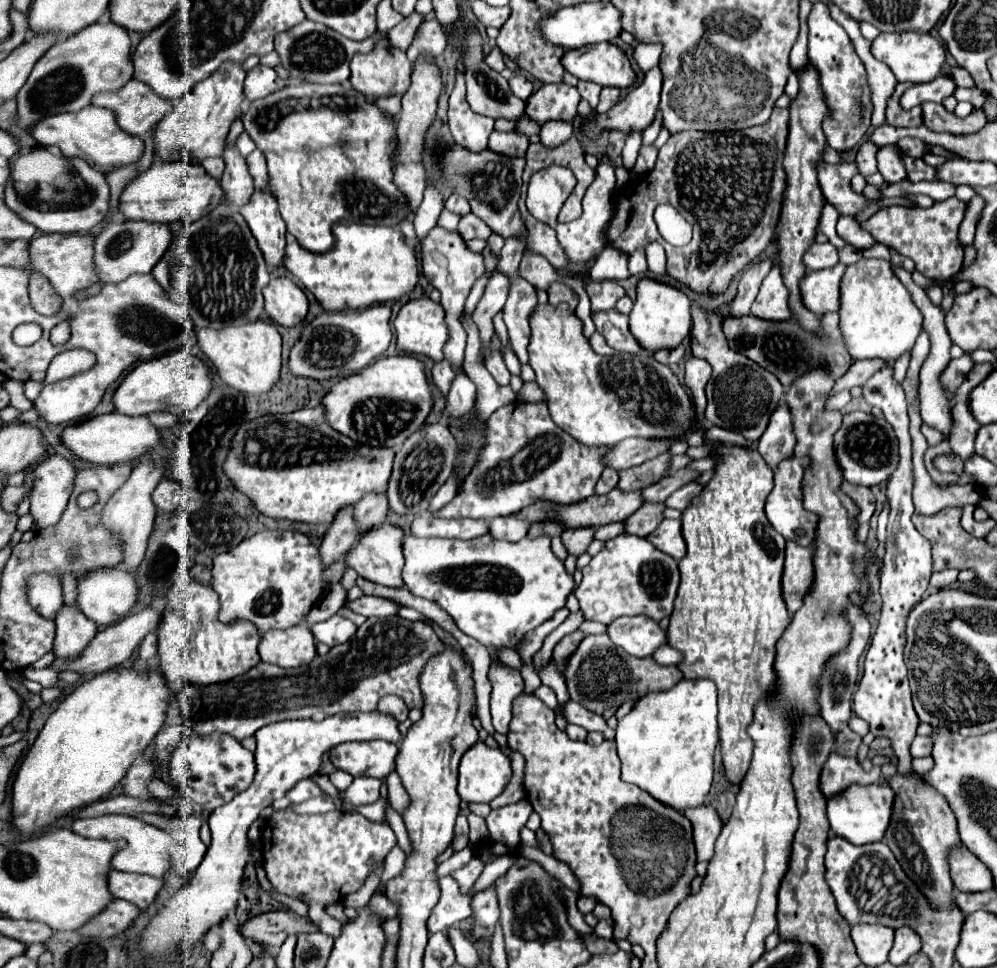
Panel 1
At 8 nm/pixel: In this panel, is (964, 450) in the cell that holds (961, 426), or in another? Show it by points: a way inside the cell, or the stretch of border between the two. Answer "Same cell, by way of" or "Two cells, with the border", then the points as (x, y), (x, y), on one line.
Same cell, by way of (959, 438)

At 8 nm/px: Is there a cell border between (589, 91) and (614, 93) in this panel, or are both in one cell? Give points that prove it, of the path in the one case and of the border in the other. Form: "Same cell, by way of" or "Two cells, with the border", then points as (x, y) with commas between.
Two cells, with the border (594, 110), (598, 107), (599, 95), (603, 87)

